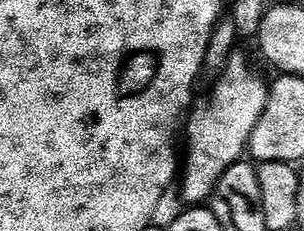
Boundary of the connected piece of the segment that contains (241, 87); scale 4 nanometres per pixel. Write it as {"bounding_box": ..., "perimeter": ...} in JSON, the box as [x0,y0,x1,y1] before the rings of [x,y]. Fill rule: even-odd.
{"bounding_box":[179,54,270,206],"perimeter":[[[234,54],[228,60],[228,65],[219,73],[220,81],[212,92],[212,101],[205,108],[197,107],[186,120],[186,140],[188,136],[189,156],[182,160],[182,179],[179,181],[180,192],[184,195],[185,205],[200,206],[212,196],[212,191],[218,188],[224,177],[233,171],[245,159],[252,142],[252,132],[258,126],[270,97],[270,84],[267,84],[258,73],[252,69],[252,64],[241,54]]]}

